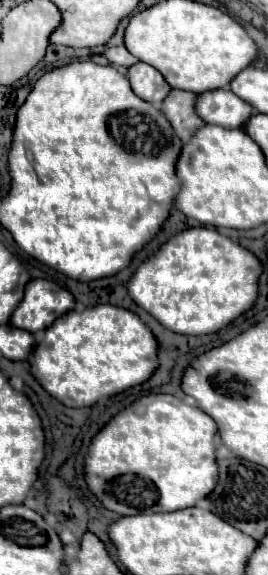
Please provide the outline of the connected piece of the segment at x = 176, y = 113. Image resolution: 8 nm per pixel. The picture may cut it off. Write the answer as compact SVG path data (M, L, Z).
M172 90L160 104L160 110L168 116L172 130L176 130L176 136L180 136L182 142L186 142L194 130L204 126L204 122L194 114L194 100L194 92Z

